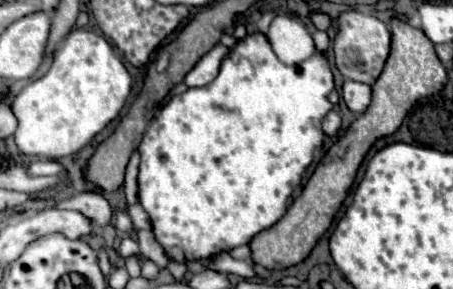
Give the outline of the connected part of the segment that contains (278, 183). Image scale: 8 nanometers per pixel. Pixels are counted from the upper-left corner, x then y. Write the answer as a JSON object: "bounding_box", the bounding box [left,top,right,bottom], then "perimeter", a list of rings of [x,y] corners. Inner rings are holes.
{"bounding_box":[139,33,335,263],"perimeter":[[[251,33],[251,35],[243,37],[241,41],[237,41],[235,47],[227,53],[215,81],[211,81],[205,87],[187,89],[181,95],[173,95],[161,107],[159,115],[153,119],[153,123],[149,125],[149,129],[143,135],[143,141],[139,145],[139,157],[141,157],[141,163],[139,163],[139,203],[143,205],[143,209],[151,217],[155,239],[163,245],[163,249],[167,251],[167,255],[171,259],[187,263],[187,261],[195,261],[195,259],[201,259],[201,257],[213,257],[213,255],[217,255],[221,251],[229,251],[237,245],[247,245],[257,233],[261,233],[263,229],[269,229],[271,225],[275,225],[283,217],[291,191],[299,185],[301,175],[305,173],[305,169],[313,161],[313,151],[323,143],[321,121],[333,109],[331,101],[327,99],[333,89],[335,89],[333,73],[331,73],[331,67],[329,67],[329,59],[323,51],[315,51],[313,57],[309,57],[307,61],[291,67],[291,65],[281,63],[273,55],[273,49],[271,49],[269,39],[267,39],[265,33]]]}

